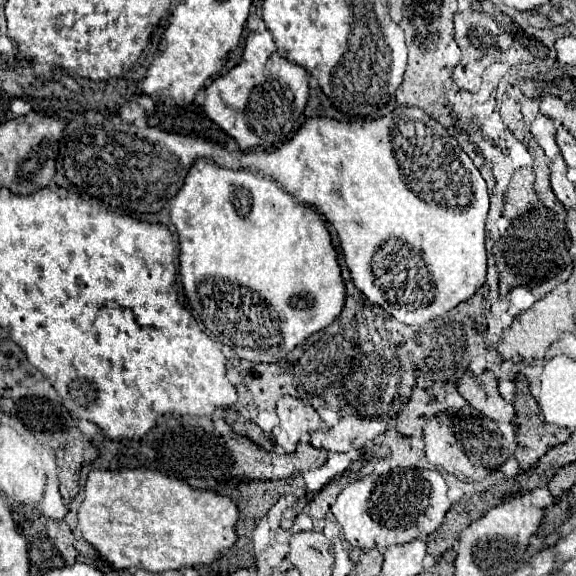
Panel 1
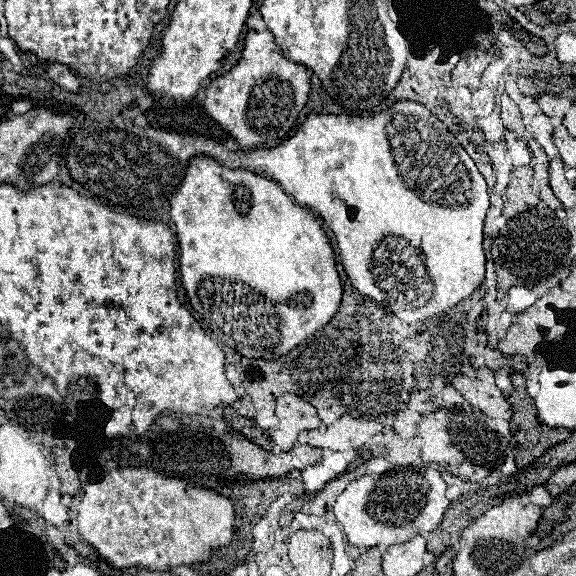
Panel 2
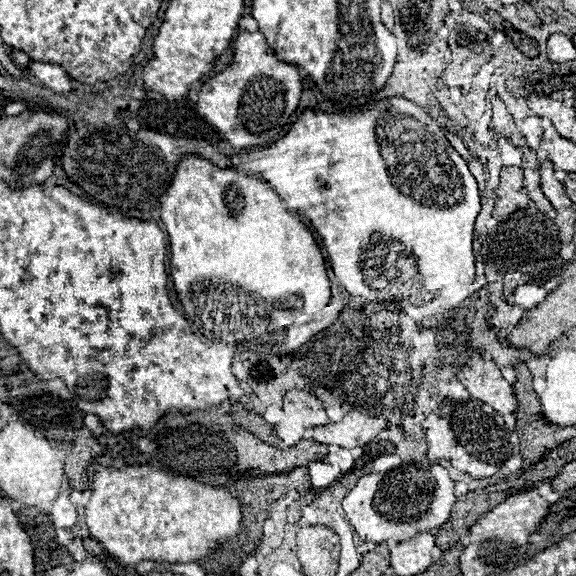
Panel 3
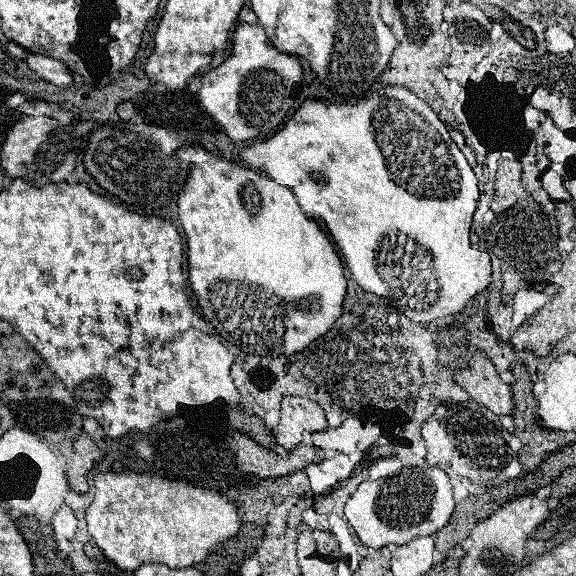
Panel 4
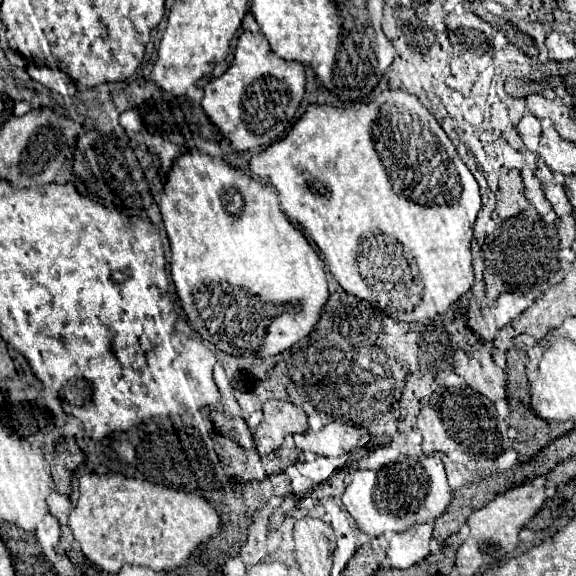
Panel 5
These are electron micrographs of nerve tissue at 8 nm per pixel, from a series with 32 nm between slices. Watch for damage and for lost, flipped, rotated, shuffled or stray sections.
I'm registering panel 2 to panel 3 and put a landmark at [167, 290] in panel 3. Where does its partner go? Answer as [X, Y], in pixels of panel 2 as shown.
[176, 287]

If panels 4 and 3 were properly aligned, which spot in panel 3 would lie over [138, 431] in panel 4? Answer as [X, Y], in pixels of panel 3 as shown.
[138, 425]

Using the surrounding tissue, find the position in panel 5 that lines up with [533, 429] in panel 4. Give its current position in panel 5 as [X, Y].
[531, 419]

